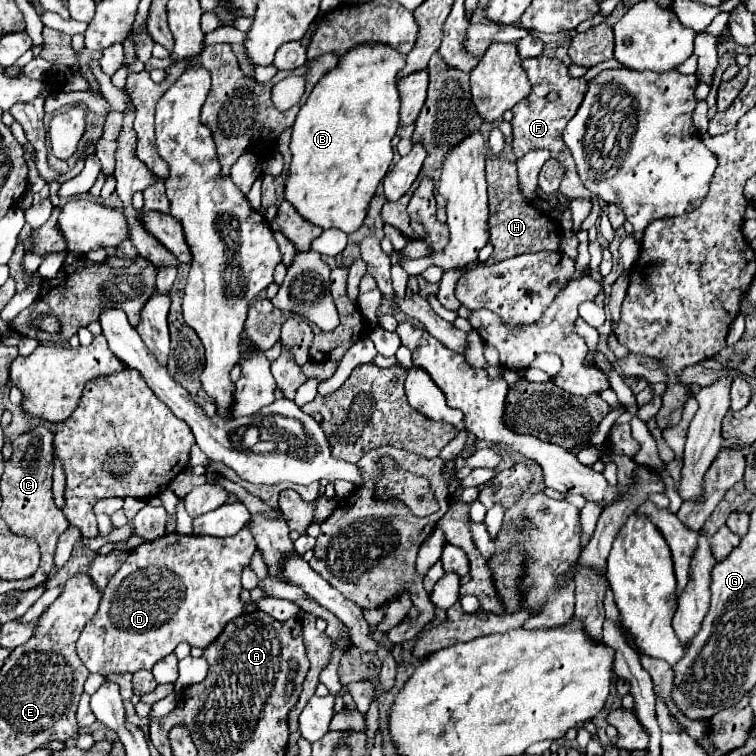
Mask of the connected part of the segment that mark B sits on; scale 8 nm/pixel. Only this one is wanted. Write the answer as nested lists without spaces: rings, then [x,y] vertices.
[[[362,43],[350,49],[340,63],[324,73],[314,85],[308,101],[300,107],[292,125],[292,165],[286,185],[286,199],[298,209],[304,219],[322,229],[340,229],[344,233],[356,231],[364,217],[378,183],[384,179],[392,163],[392,137],[400,127],[400,97],[396,87],[396,73],[404,67],[406,55],[386,43]]]

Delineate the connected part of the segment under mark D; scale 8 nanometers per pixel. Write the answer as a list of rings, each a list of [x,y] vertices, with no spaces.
[[[248,527],[224,539],[170,533],[154,541],[144,541],[130,551],[126,563],[114,573],[114,577],[106,585],[94,619],[84,627],[76,643],[78,657],[92,673],[106,675],[152,669],[154,663],[164,655],[170,655],[180,641],[205,649],[222,633],[230,619],[242,615],[248,609],[248,605],[240,599],[240,573],[244,565],[250,565],[254,549],[256,543]]]

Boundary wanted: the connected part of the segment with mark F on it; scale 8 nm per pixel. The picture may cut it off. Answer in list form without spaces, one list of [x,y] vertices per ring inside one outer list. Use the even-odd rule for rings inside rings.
[[[540,55],[540,57],[532,57],[532,59],[524,59],[522,67],[528,73],[532,91],[526,99],[522,99],[520,103],[516,103],[516,107],[512,109],[514,119],[512,119],[512,127],[514,127],[514,141],[512,141],[512,151],[516,157],[524,157],[528,151],[534,149],[548,149],[552,153],[552,157],[556,161],[560,161],[566,169],[566,175],[562,179],[562,191],[564,197],[568,199],[590,199],[590,191],[586,191],[586,187],[582,185],[578,171],[576,171],[576,163],[568,151],[568,147],[562,141],[562,131],[566,129],[568,121],[574,117],[574,111],[578,109],[578,103],[582,103],[582,95],[586,93],[586,83],[584,79],[572,79],[568,75],[568,67],[564,69],[554,69],[552,67],[552,59]],[[550,91],[558,93],[556,101],[548,101],[546,95]]]

